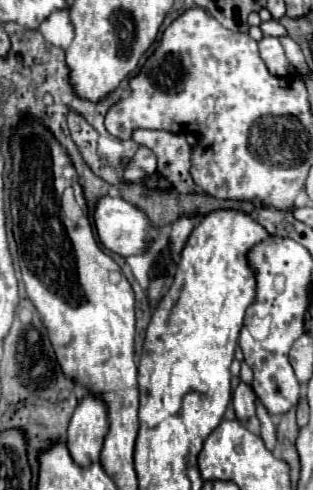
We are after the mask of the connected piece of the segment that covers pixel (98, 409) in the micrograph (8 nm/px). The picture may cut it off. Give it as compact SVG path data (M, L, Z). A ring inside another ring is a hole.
M88 394L76 408L68 424L68 452L72 460L88 468L92 462L98 462L104 436L108 432L106 406L94 394Z

